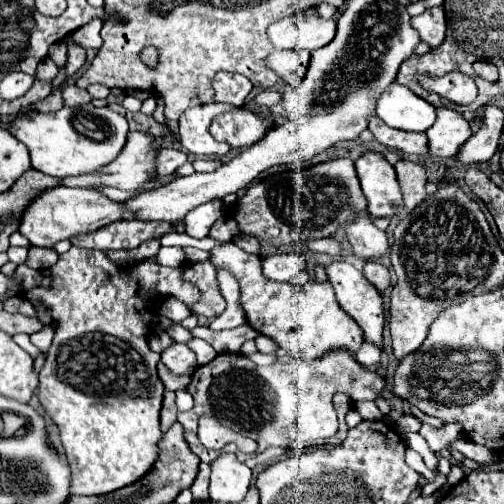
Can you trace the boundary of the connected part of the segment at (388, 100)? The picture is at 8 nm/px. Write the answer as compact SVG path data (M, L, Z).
M394 82L378 98L376 116L396 130L426 132L436 120L436 108Z

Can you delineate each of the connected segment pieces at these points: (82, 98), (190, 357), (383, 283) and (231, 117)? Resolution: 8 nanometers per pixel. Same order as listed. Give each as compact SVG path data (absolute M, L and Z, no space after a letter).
M70 84L70 86L66 86L66 88L64 88L64 102L66 102L68 106L90 104L90 102L92 102L92 96L90 96L86 90L82 90L82 88L78 88L78 86Z
M172 344L162 352L164 366L174 374L192 374L198 366L196 354L186 344Z
M366 262L364 266L364 276L380 290L384 292L388 286L390 286L390 272L384 264L380 262Z
M234 108L230 112L218 114L212 120L210 134L216 142L226 142L232 150L240 150L262 140L272 124L274 120L267 118L262 112L257 115L250 110Z

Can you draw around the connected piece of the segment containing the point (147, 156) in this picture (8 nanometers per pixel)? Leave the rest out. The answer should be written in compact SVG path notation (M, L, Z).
M130 132L128 134L128 142L124 146L124 150L106 166L102 166L100 170L92 172L92 174L82 174L82 176L68 176L64 178L64 186L70 188L104 188L104 186L112 186L112 188L122 188L122 190L134 190L138 186L142 186L144 182L148 182L152 176L156 176L156 152L152 150L152 136L144 134L144 132Z

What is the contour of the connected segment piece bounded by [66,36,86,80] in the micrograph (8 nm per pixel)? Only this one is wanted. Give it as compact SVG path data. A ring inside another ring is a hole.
M70 36L66 38L66 44L68 44L68 64L66 64L66 80L68 80L68 78L72 78L72 76L82 68L82 64L86 62L86 52L84 52L82 48L74 46L74 44L70 42Z

